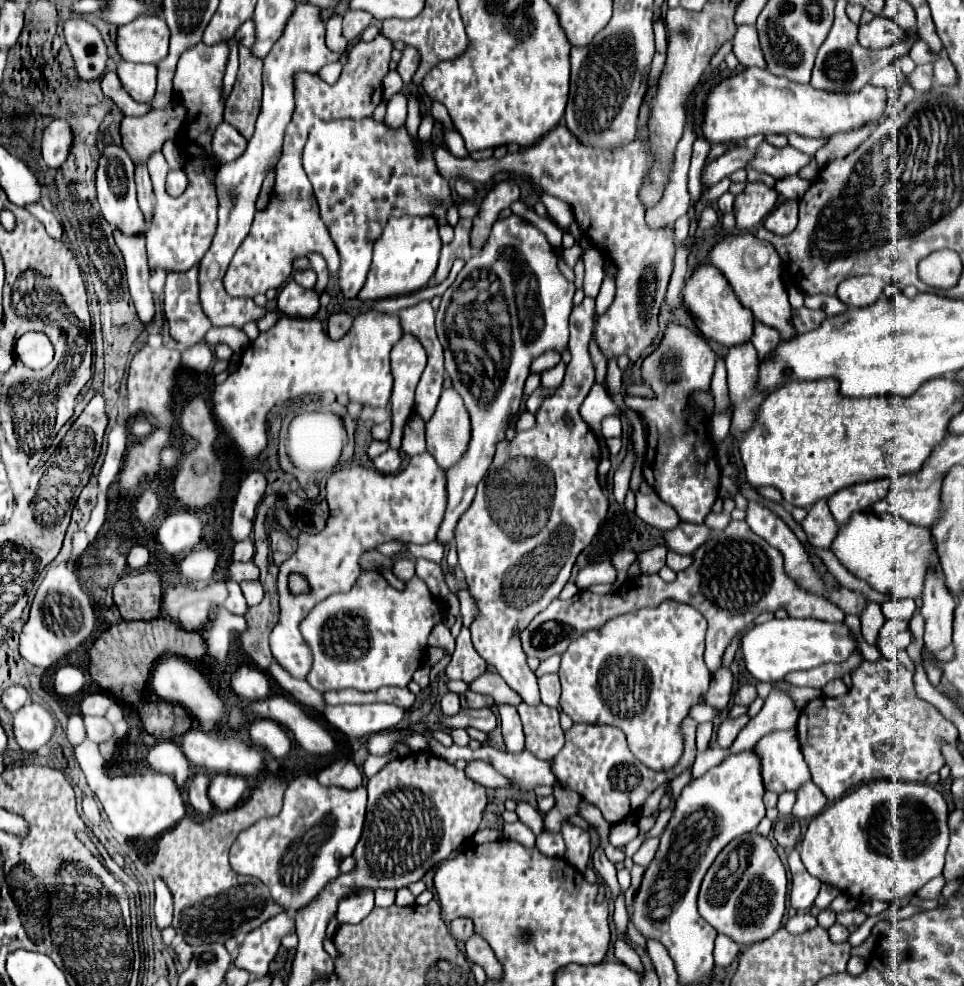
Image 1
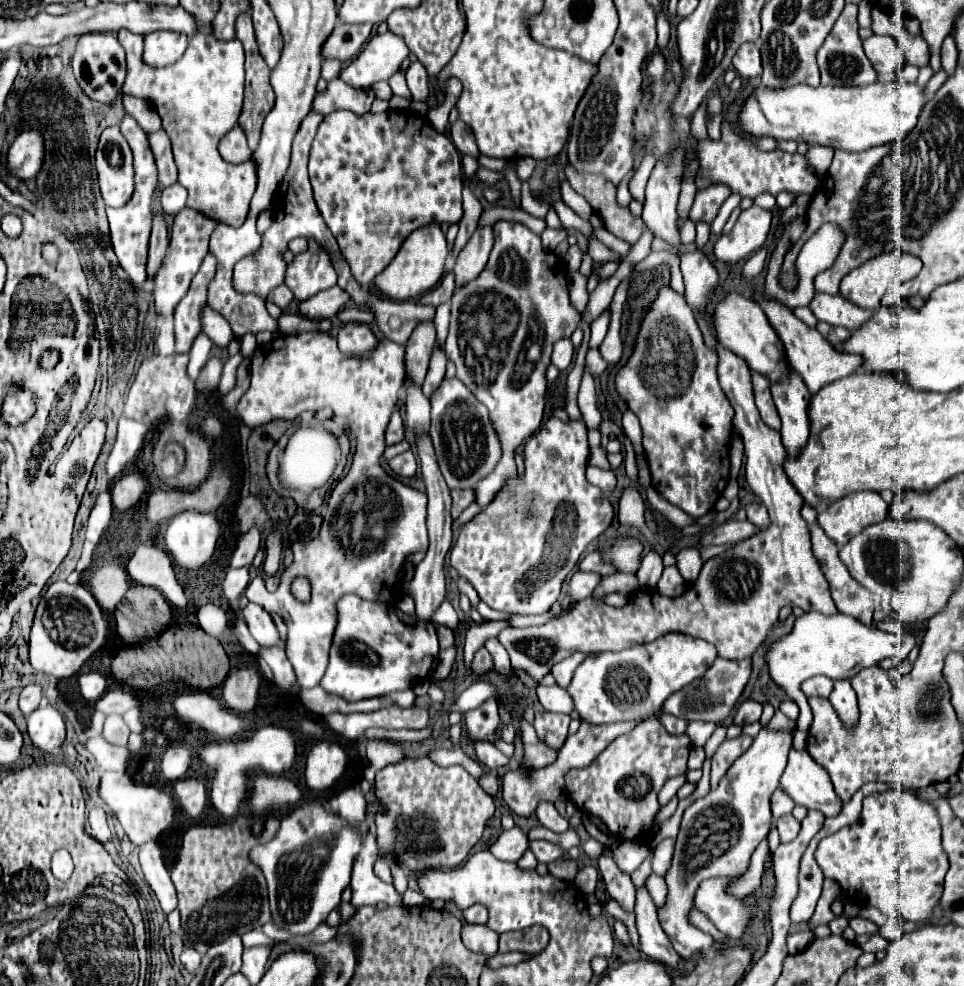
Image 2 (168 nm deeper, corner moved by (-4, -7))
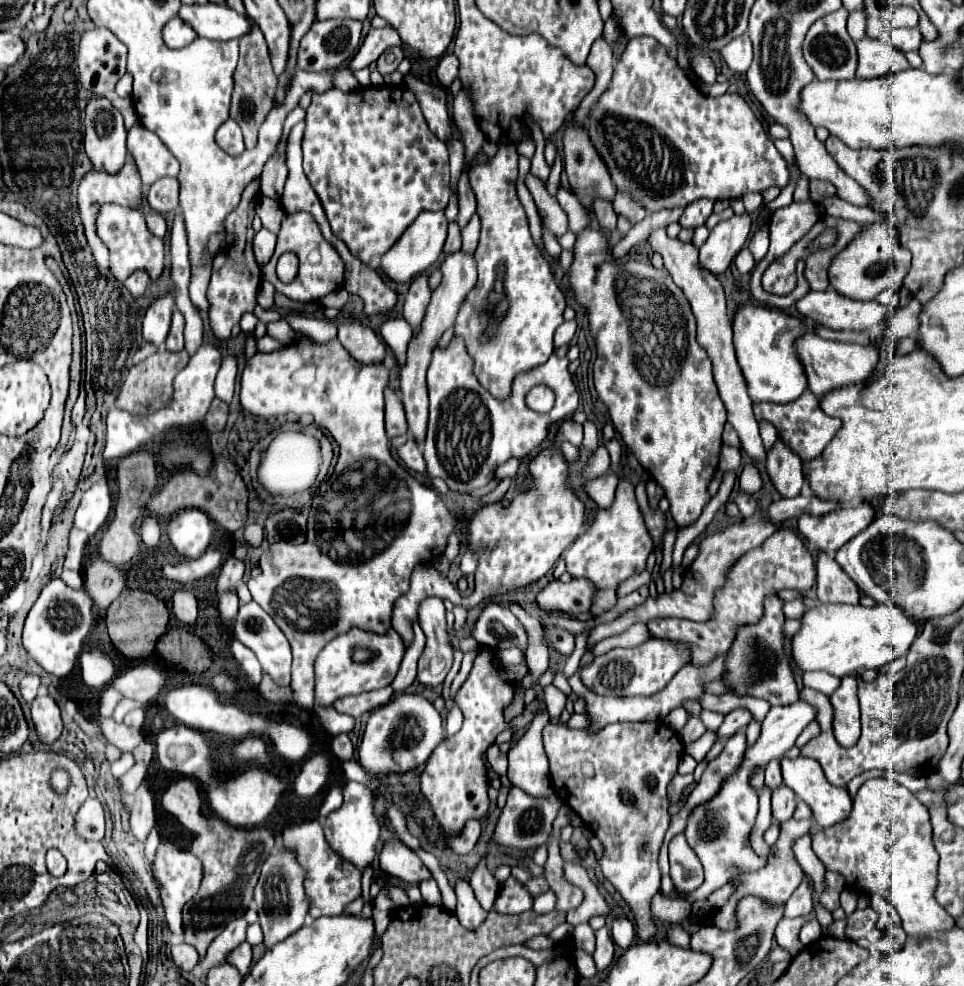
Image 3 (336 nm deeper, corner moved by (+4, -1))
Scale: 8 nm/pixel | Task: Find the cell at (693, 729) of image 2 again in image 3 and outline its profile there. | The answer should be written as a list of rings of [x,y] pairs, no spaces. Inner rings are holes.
[[[680,708],[680,710],[674,710],[674,714],[666,718],[666,724],[670,724],[674,730],[682,730],[686,726],[688,718],[690,718],[688,716],[688,710],[686,708]]]

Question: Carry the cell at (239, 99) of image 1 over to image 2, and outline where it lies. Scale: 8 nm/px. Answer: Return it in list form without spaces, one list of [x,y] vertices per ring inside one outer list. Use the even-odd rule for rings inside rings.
[[[244,12],[244,16],[240,16],[240,20],[236,20],[236,38],[244,44],[244,50],[246,50],[246,92],[244,92],[244,108],[242,108],[238,124],[246,132],[248,146],[254,150],[258,146],[258,142],[260,142],[262,122],[264,122],[266,114],[272,110],[272,106],[274,106],[274,90],[270,86],[270,68],[268,68],[268,64],[264,64],[264,58],[258,52],[258,44],[256,44],[250,12]]]

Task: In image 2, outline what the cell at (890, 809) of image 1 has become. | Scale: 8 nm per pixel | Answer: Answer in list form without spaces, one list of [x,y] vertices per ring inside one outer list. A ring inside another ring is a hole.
[[[886,790],[866,796],[860,820],[820,840],[814,858],[822,868],[824,876],[840,884],[848,902],[862,908],[876,906],[886,916],[904,918],[910,922],[936,922],[934,908],[938,906],[942,896],[944,876],[948,872],[948,856],[942,848],[940,820],[934,806],[918,800],[912,792]]]

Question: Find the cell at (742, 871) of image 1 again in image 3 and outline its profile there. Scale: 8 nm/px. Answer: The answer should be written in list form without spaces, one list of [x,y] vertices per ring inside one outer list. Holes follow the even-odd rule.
[[[677,835],[670,840],[670,876],[676,888],[684,892],[694,892],[704,882],[704,872],[694,850],[686,844],[685,835]]]

